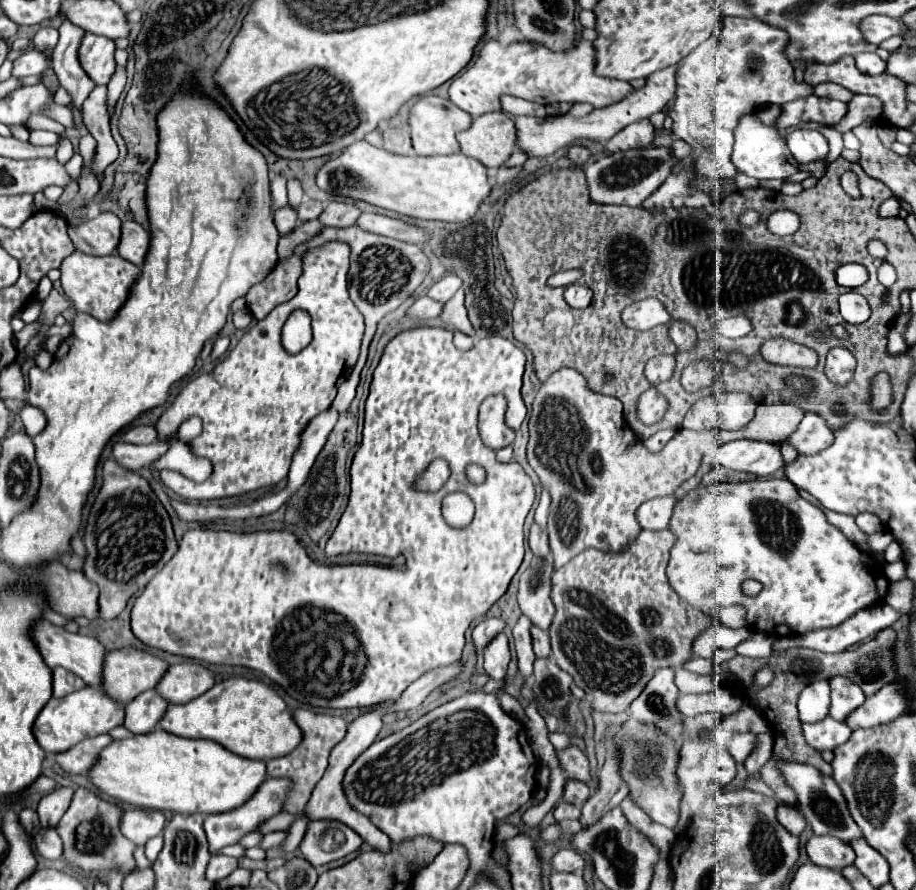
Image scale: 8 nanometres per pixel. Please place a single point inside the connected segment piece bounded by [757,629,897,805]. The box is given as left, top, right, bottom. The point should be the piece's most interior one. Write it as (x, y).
(871, 665)

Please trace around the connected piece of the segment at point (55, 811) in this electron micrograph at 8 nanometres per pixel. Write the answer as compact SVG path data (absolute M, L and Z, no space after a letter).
M61 787L41 799L37 813L39 813L39 821L41 821L43 829L53 829L57 825L57 821L65 815L65 811L71 803L71 797L73 797L73 789Z

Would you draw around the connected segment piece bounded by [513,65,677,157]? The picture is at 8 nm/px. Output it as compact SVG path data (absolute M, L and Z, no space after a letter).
M677 65L675 67L667 67L663 71L653 73L651 77L647 77L647 85L643 89L637 89L633 95L625 97L623 101L603 107L603 109L595 109L591 115L587 117L549 117L543 119L543 123L539 123L541 119L535 117L513 117L515 125L517 125L517 147L521 151L525 151L529 157L545 157L555 153L561 147L567 147L573 141L581 141L581 139L599 139L599 141L607 141L613 135L617 135L623 127L627 127L629 123L637 121L637 119L645 119L657 111L661 111L673 97L675 97L675 75L677 75Z

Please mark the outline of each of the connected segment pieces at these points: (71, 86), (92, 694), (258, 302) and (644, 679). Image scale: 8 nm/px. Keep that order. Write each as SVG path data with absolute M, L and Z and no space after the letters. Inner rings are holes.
M63 21L59 27L59 43L53 51L53 69L59 77L61 87L65 87L71 95L71 105L83 111L83 101L89 97L95 83L87 77L87 73L81 69L77 59L77 49L81 43L81 37L85 35L83 29L75 27L71 21Z
M87 685L67 697L51 699L37 715L33 723L33 735L47 753L61 753L73 747L75 743L87 737L97 737L101 733L107 733L113 727L119 727L121 723L123 723L123 705L107 699L103 689Z
M295 247L291 257L281 259L275 265L275 269L271 269L271 273L259 285L251 287L251 291L247 293L245 303L253 313L253 317L259 321L267 313L271 313L277 305L287 303L291 297L295 297L297 293L295 281L299 279L299 275L301 275L301 253Z
M669 529L641 531L635 543L623 553L613 555L597 549L585 549L553 573L551 599L557 609L555 619L549 627L553 657L555 663L575 679L575 685L591 697L593 707L599 711L629 711L629 705L643 693L643 687L647 687L651 675L655 675L655 671L661 667L681 667L683 663L687 663L693 657L693 641L699 637L699 633L715 625L715 619L711 615L685 605L669 587L665 569L673 543L675 535L671 535ZM595 667L617 667L617 675L583 677L583 671Z

